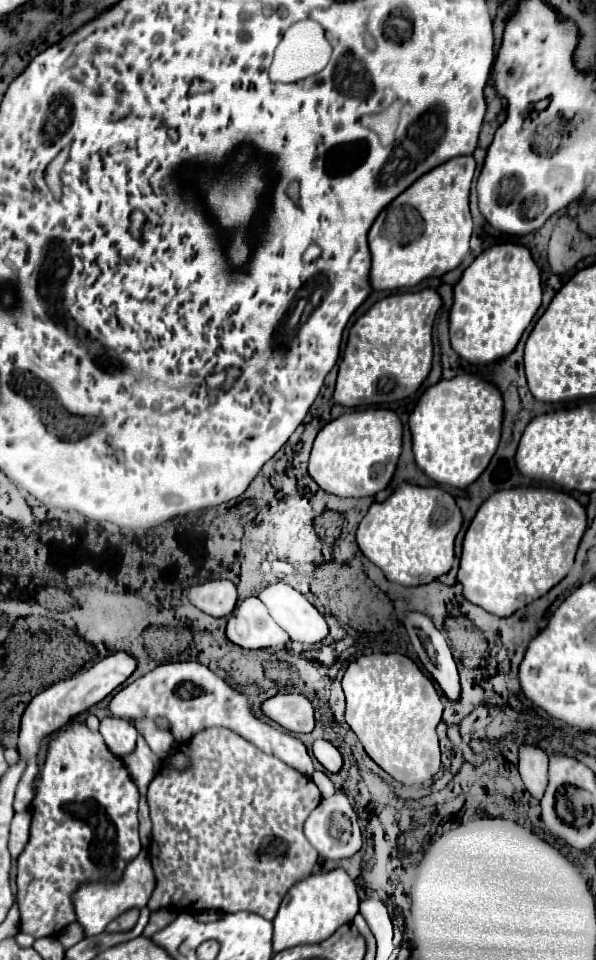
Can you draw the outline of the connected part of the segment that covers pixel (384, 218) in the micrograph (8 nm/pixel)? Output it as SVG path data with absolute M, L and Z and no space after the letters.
M472 156L452 158L420 176L380 212L368 232L372 254L370 286L374 290L410 288L424 278L444 276L464 260L472 234L468 194L474 170L476 162Z

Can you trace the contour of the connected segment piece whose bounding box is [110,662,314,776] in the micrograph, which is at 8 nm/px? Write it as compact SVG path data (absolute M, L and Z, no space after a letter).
M170 662L150 670L146 676L124 686L110 702L112 716L123 719L168 718L169 728L178 743L186 743L196 732L210 726L224 726L240 734L266 754L274 754L294 770L310 776L314 772L306 746L286 730L274 728L252 714L248 696L228 686L208 666L200 662Z

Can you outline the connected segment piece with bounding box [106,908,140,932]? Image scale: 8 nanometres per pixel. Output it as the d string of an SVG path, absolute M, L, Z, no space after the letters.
M138 908L126 910L124 914L120 914L116 920L112 920L112 922L106 926L106 932L126 932L126 930L130 930L130 928L136 924L138 914L140 914Z

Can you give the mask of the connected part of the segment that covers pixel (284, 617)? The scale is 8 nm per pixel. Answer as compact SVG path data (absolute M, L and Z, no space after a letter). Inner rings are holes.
M284 582L266 586L258 598L268 608L278 626L286 630L290 640L318 644L326 638L328 624L324 616L292 586Z

